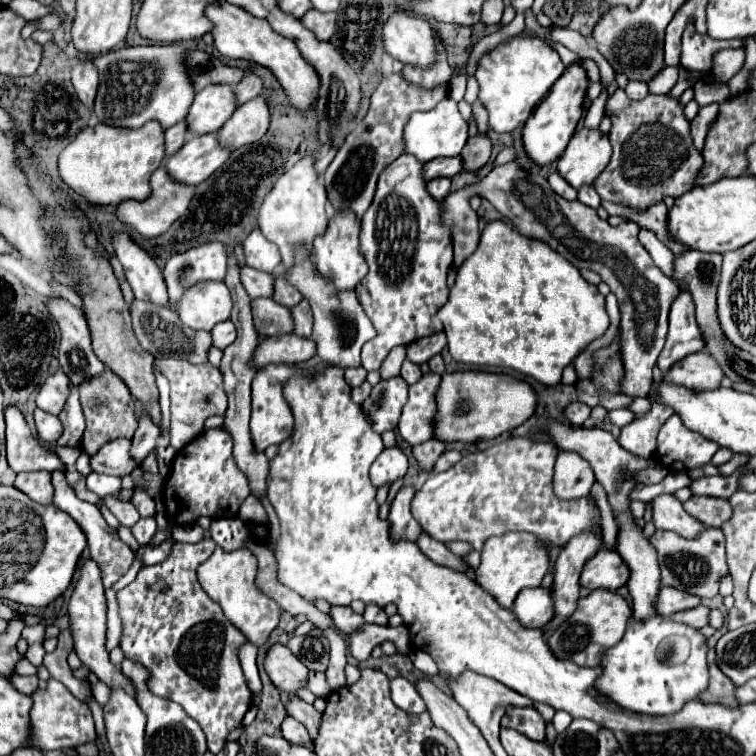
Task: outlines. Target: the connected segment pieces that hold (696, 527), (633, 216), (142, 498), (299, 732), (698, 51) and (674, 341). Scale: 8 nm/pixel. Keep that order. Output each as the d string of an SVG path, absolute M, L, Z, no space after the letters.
M658 495L652 501L652 521L656 525L656 529L664 529L664 531L674 531L686 539L694 539L698 537L700 531L704 531L706 527L702 523L698 523L694 517L690 517L682 503L670 495Z
M602 201L602 207L608 211L608 215L620 215L622 219L630 219L634 223L638 223L640 227L648 227L652 229L670 249L672 253L680 253L680 251L686 251L680 243L672 243L666 235L666 217L668 217L668 207L666 203L656 203L648 209L632 209L632 207L624 207L620 203L610 203L610 201Z
M136 489L132 505L138 509L140 517L154 517L156 515L156 503L154 503L154 499L146 491Z
M286 717L284 723L282 723L282 733L284 737L290 741L290 743L298 743L298 745L312 745L312 739L306 731L306 727L302 723L298 723L296 719L292 717Z
M690 19L684 35L682 35L682 57L680 57L680 65L690 69L690 71L710 71L712 67L712 55L720 49L726 47L734 47L740 49L744 47L742 39L732 39L732 41L716 41L710 39L710 35L700 35L694 29L694 23Z
M682 291L680 297L670 307L670 329L666 345L658 357L658 369L668 371L676 361L702 349L704 339L696 325L692 297L688 295L688 291Z

